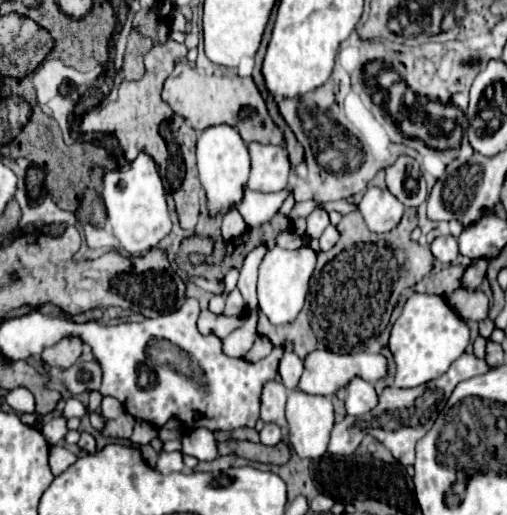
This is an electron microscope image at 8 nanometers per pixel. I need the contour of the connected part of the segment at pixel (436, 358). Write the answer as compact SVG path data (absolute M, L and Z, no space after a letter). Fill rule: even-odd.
M414 293L402 307L400 317L392 325L388 349L394 357L396 387L418 387L432 381L448 371L450 363L456 361L470 343L470 329L464 319L448 305L442 295L422 295Z

